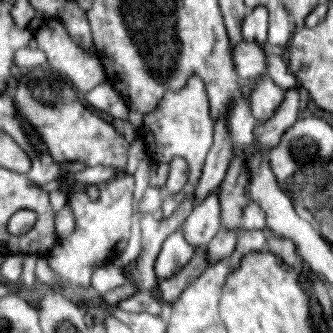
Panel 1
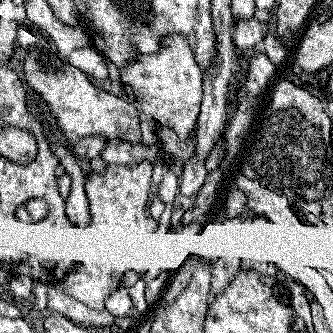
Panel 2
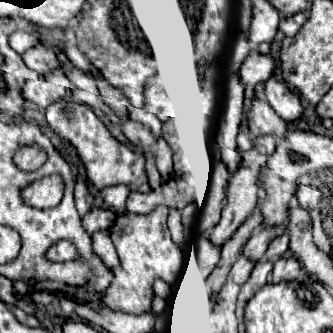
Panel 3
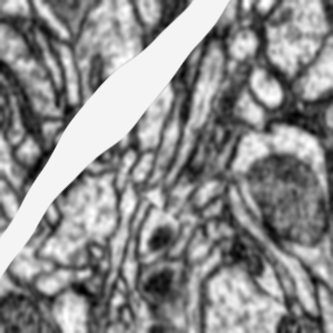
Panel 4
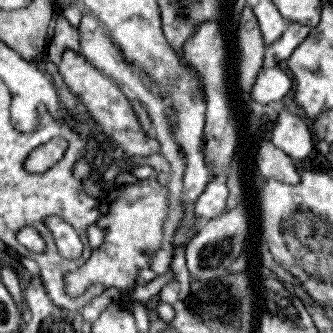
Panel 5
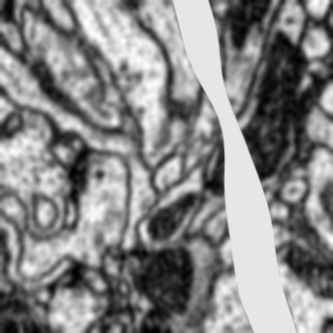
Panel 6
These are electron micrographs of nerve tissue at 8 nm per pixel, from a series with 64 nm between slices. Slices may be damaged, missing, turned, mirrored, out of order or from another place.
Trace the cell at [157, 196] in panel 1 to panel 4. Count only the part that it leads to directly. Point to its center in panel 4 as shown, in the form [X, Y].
[129, 160]

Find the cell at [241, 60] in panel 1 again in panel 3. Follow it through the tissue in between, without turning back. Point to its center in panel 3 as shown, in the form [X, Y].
[259, 69]

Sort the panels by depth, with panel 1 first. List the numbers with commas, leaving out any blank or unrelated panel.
1, 2, 3, 4, 5, 6

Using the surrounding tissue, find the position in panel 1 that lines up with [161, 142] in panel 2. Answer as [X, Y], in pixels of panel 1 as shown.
[145, 160]

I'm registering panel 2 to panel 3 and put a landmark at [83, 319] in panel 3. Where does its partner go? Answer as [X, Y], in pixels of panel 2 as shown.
[58, 313]

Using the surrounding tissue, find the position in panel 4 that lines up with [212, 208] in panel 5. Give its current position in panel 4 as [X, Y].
[144, 178]

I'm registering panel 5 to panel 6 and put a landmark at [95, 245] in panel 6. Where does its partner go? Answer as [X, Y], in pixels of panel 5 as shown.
[132, 273]

